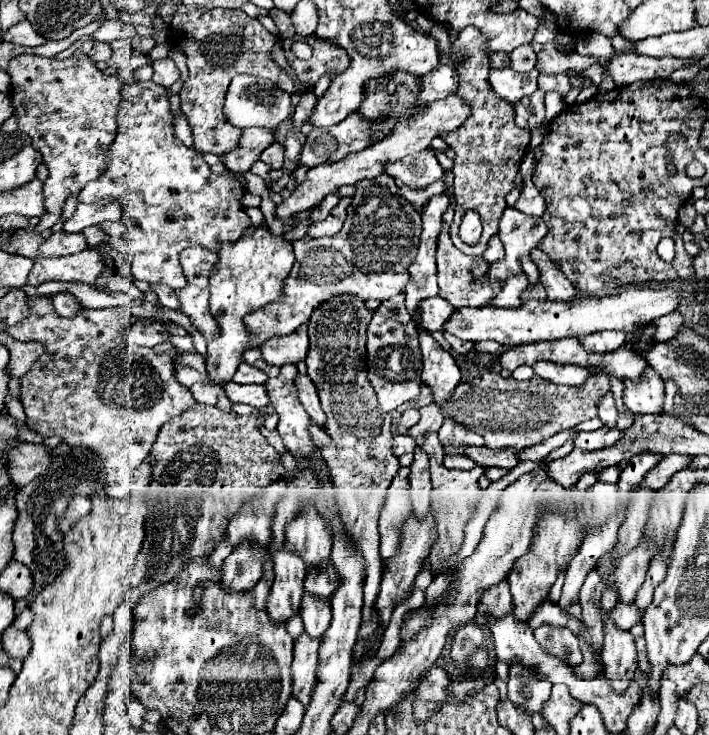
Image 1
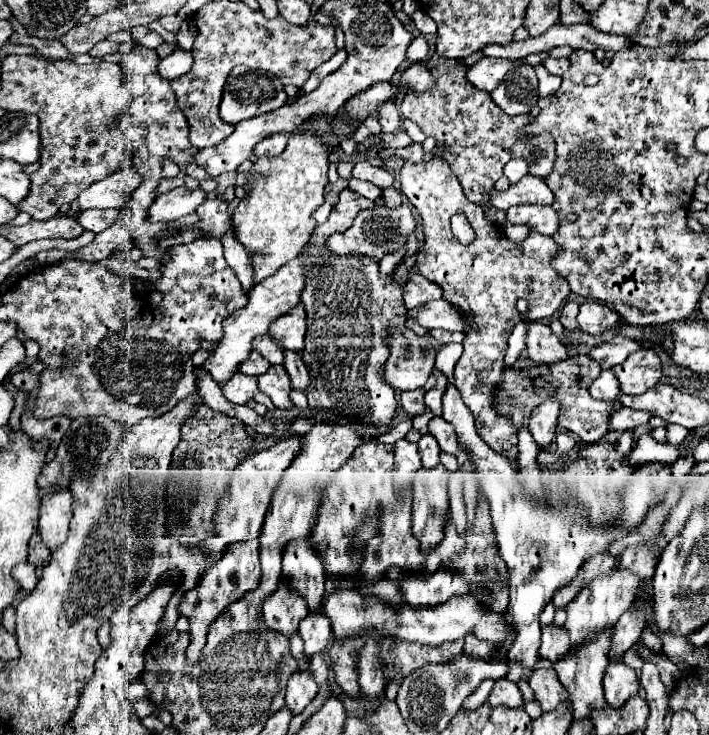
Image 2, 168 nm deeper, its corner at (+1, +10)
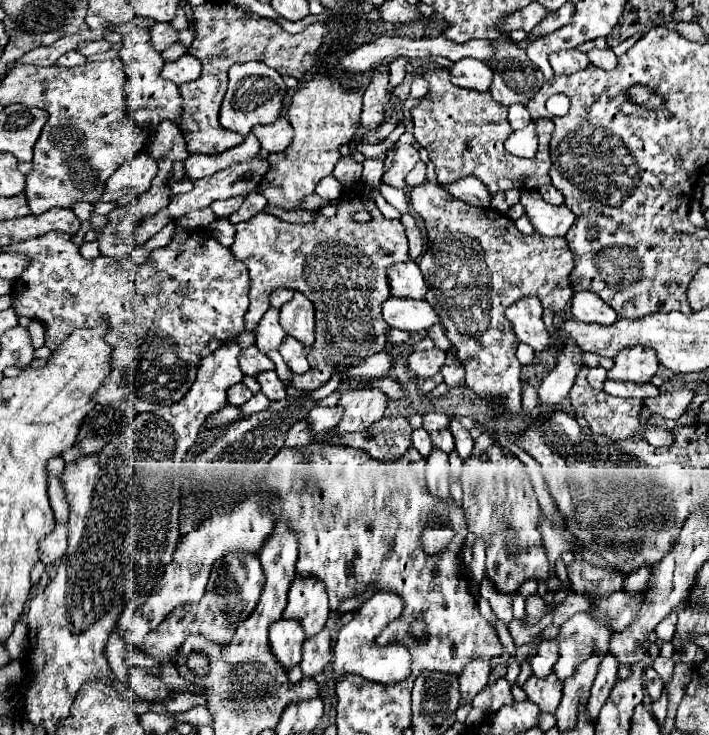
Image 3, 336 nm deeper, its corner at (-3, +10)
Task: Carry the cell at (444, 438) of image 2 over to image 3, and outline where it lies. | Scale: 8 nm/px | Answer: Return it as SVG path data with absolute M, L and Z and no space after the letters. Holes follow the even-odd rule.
M429 412L423 416L423 428L427 432L433 430L447 430L449 428L449 416L447 414L437 414L437 412Z

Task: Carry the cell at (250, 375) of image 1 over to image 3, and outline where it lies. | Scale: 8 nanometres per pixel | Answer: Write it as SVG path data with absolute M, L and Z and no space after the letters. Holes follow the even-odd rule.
M251 346L241 350L241 370L245 376L257 376L265 370L275 370L275 364L265 354L261 354L257 346Z

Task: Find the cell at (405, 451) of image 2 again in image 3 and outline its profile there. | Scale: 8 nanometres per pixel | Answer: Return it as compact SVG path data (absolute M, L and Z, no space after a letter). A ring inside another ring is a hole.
M413 430L413 434L411 434L411 446L423 456L423 458L427 458L429 456L429 452L433 450L433 446L431 446L431 442L429 442L429 434L427 434L427 430Z

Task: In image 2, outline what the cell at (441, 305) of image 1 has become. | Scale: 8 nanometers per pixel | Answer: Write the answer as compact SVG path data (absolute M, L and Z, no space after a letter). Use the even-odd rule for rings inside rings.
M409 274L409 282L403 288L403 300L405 308L417 308L425 302L441 298L441 288L423 278L421 274Z

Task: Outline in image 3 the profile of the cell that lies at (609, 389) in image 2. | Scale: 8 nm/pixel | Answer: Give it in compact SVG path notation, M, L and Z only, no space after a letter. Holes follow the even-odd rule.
M591 368L587 380L589 380L591 388L603 390L603 384L605 384L605 380L607 380L607 370L605 370L605 368Z

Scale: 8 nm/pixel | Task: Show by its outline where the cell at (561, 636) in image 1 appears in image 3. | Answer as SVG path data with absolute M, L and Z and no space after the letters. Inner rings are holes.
M543 640L537 648L537 654L535 658L531 660L531 668L533 668L533 674L543 678L543 676L549 676L549 672L553 672L553 666L559 658L559 646L557 646L557 640Z

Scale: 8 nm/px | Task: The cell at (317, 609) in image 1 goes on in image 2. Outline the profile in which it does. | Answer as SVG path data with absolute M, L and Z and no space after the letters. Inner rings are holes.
M309 614L307 618L301 620L299 624L299 636L305 642L305 656L311 658L317 652L323 652L329 638L331 638L331 626L329 626L329 618L321 616L321 614Z

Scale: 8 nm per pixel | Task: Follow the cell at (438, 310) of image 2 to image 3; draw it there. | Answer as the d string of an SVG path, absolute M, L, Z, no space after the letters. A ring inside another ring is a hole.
M389 298L383 306L383 318L391 328L407 332L425 332L433 324L439 324L439 314L427 300L411 298Z

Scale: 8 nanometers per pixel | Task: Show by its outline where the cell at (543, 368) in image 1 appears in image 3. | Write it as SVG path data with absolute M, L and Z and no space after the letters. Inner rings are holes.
M523 298L521 302L515 302L511 308L507 308L505 312L517 338L523 344L529 344L537 354L545 352L551 346L551 334L547 334L541 314L543 308L541 302L537 302L537 298Z

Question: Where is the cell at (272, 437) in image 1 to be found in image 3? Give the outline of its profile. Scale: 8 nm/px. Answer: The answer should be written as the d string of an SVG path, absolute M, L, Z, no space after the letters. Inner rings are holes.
M228 404L219 412L209 416L204 424L206 428L214 428L217 426L229 424L230 422L241 418L241 416L242 411L240 407L235 407Z

